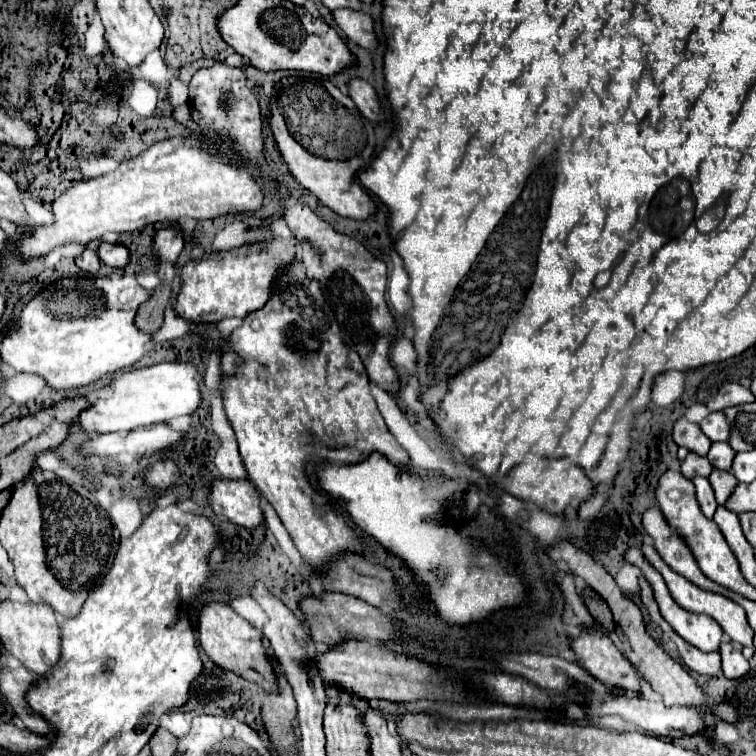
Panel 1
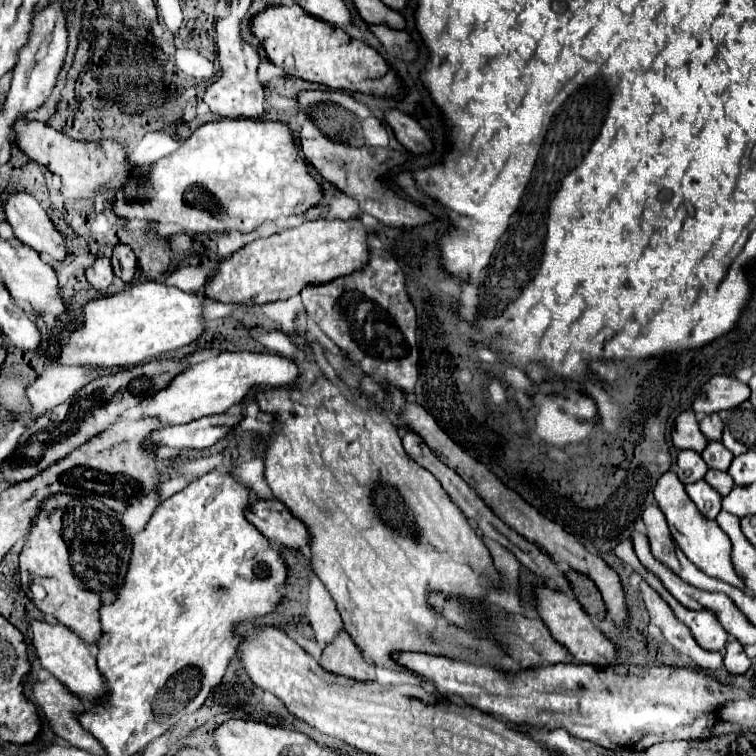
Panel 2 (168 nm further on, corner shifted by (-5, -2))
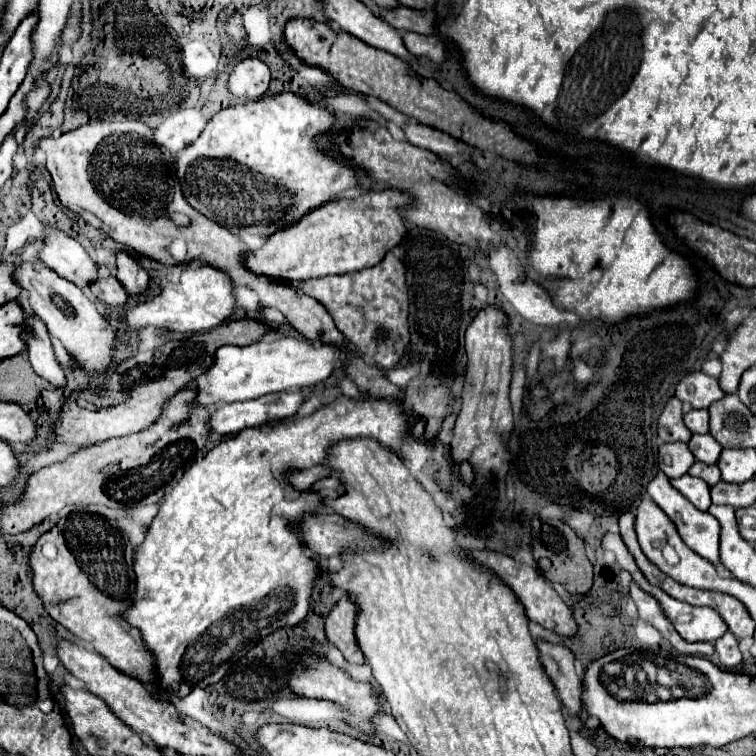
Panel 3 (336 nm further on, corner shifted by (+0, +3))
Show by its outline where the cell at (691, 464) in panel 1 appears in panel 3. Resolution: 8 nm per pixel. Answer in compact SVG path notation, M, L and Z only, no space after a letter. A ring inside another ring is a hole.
M664 443L658 449L660 455L660 469L670 477L682 477L694 463L694 457L688 451L686 443Z

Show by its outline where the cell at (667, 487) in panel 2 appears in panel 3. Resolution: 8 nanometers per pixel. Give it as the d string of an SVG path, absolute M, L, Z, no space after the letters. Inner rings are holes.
M660 471L650 483L648 483L648 495L652 497L652 501L676 523L676 529L682 537L682 541L696 551L698 555L702 555L704 559L708 559L710 563L718 565L718 535L720 535L720 523L716 523L716 517L712 517L710 513L702 513L698 511L688 499L684 499L684 495L676 493L674 487L670 487L670 479Z

